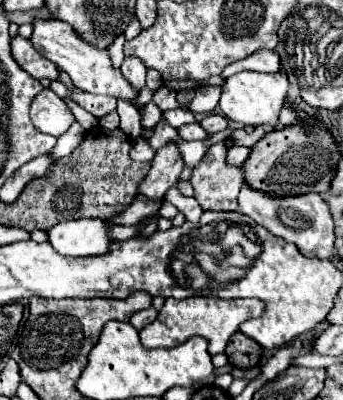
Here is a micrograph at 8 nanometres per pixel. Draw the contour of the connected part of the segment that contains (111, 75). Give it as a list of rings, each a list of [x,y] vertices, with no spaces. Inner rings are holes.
[[[34,21],[34,33],[32,33],[30,41],[44,57],[54,61],[62,71],[66,71],[70,75],[74,87],[78,87],[86,93],[110,95],[116,99],[124,99],[124,101],[132,103],[138,111],[142,111],[142,107],[136,101],[138,91],[134,91],[134,87],[130,87],[130,83],[126,83],[120,69],[112,67],[108,49],[102,49],[102,51],[94,49],[94,45],[82,41],[82,37],[78,37],[74,33],[74,29],[70,25],[66,25],[64,21]]]

